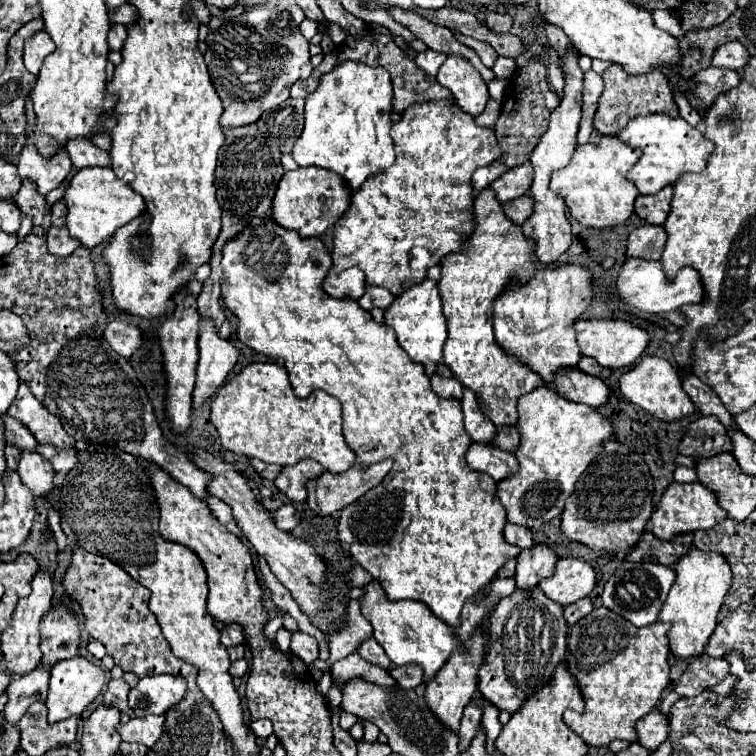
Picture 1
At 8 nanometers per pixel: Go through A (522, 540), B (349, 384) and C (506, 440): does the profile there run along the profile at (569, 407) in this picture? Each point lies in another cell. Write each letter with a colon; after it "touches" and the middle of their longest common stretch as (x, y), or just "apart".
A: touches (520, 525)
B: touches (501, 502)
C: touches (519, 439)

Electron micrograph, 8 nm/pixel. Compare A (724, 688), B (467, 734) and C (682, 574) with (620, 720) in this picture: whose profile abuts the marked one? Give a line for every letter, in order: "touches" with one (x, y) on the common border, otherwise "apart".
A: apart
B: apart
C: touches (668, 633)

